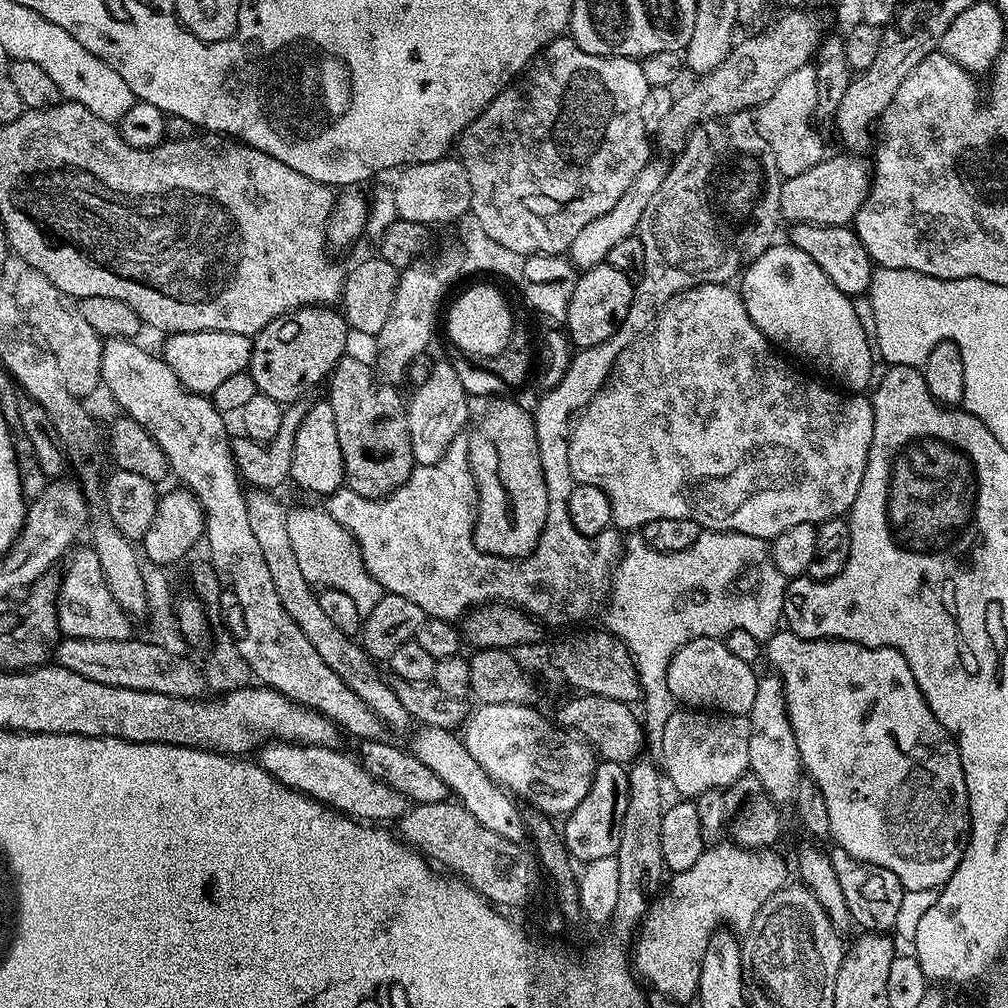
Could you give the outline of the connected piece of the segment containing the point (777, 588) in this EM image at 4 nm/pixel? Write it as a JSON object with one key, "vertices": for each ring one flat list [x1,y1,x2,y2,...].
{"vertices":[[704,530,694,546,678,550,674,554,654,550,640,538,630,541,628,548,626,544,626,551,619,557,610,576,612,601,608,604,606,628,625,644,629,654,635,659,643,692,643,730,649,745,660,745,662,730,666,730,666,722,678,708,666,686,666,674,676,651,694,638,723,638,730,630,747,630,749,634,754,634,754,638,767,642,782,624,785,587,786,577,772,565,765,541,757,536]]}

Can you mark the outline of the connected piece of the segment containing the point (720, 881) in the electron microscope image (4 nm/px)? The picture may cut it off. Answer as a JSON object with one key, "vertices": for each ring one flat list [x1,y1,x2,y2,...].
{"vertices":[[720,843,705,847,702,858,690,870,671,877,668,889,649,903,634,936,636,949,631,949,630,960,635,975,649,989,672,1000,693,999,699,993,700,963,717,929,724,925,736,934,747,932,763,904,790,880,789,861,787,864,776,850]]}

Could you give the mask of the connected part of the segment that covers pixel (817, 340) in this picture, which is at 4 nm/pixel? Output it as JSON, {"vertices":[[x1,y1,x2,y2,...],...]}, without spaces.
{"vertices":[[790,242,774,243,743,269,738,291,750,322,777,349,793,352,798,359,833,376,835,383,849,393,863,393,864,387,873,383,874,348,855,313,853,297,838,290,810,254,802,254]]}

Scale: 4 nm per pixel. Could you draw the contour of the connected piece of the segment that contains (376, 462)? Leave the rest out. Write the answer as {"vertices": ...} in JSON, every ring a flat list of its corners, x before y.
{"vertices":[[345,354,336,363,332,375,327,381,328,396,326,402,330,410,334,410,334,426,338,426,338,446,342,446,342,462,344,463,344,479,352,476,352,483,347,487,354,490,362,498,379,500,388,496,396,488,401,488,412,473,414,461,410,446,410,430,404,432,408,420,400,420,400,416,408,417,405,397,400,397,400,388,385,382,378,375,375,367,352,354]]}

